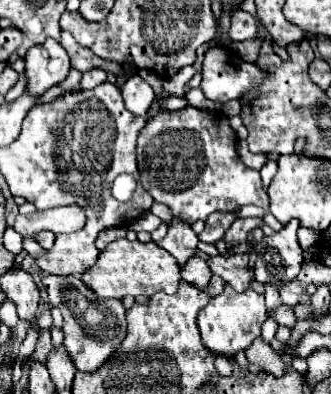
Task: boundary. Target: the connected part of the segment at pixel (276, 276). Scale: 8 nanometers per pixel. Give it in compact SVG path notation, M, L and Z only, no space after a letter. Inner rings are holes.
M291 220L291 224L283 226L283 230L255 244L257 262L255 262L255 280L265 284L291 282L303 264L303 250L297 240L299 222Z

